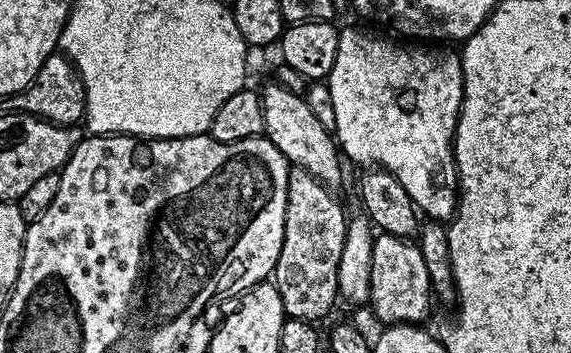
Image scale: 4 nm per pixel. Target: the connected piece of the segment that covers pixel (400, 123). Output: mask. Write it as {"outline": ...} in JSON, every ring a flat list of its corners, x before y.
{"outline":[[341,28,338,33,339,48,336,50,335,64,332,72,327,78,329,84,329,100,331,102,331,112,333,114,333,132,340,151,344,157,359,163,369,164,365,166,380,166,386,172,395,174,399,182,407,189,407,194,418,209,428,218,448,221,455,213,459,199,459,181,457,178,457,164,453,156,453,136,457,131,457,122,461,112,462,98,465,96,465,76,462,74,461,57,455,51,443,50,441,46,416,46,406,44,403,46,385,38,361,30,359,28]]}

